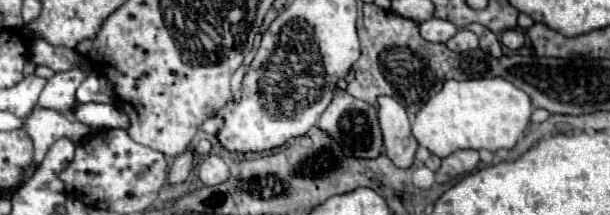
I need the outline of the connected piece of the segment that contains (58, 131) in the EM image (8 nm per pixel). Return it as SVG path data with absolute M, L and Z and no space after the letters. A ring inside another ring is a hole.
M33 109L33 113L25 119L25 129L33 141L33 165L39 165L47 153L47 149L61 137L69 137L73 143L81 143L87 139L93 129L69 119L53 109Z

